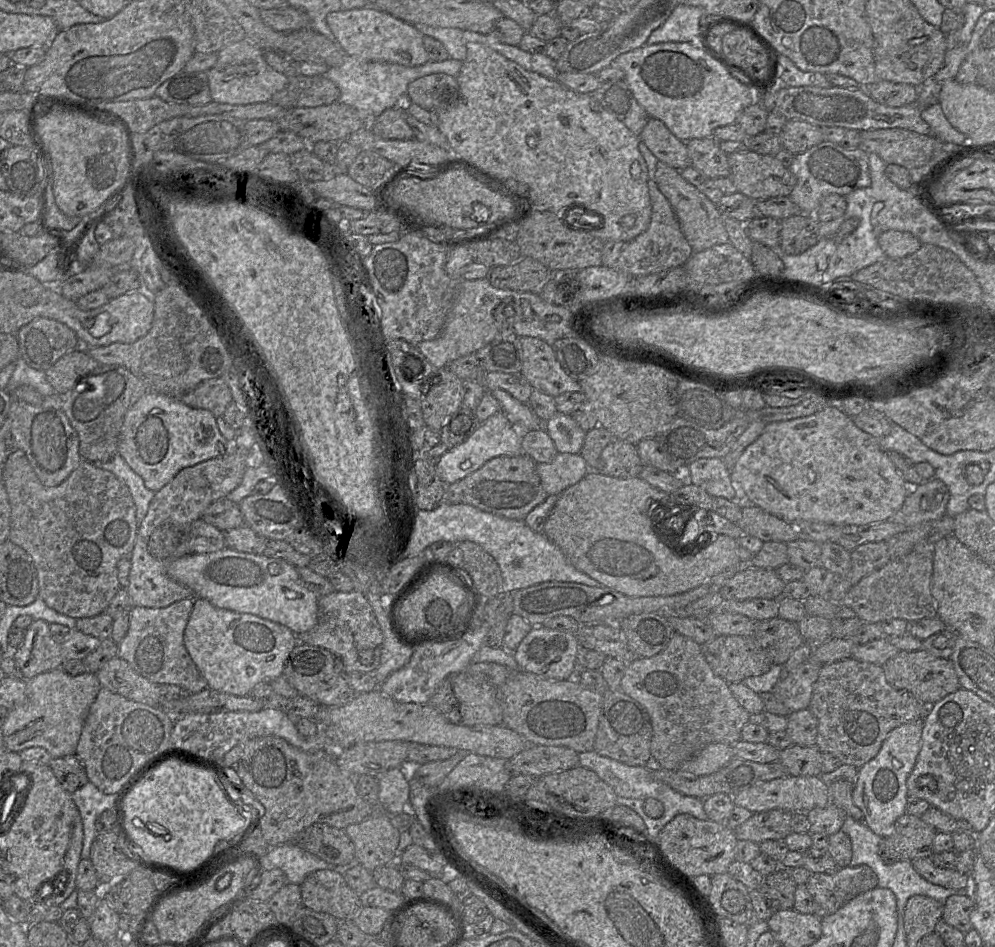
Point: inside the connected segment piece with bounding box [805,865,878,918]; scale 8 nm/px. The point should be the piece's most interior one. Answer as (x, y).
(830, 892)

